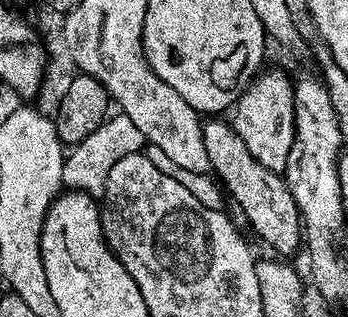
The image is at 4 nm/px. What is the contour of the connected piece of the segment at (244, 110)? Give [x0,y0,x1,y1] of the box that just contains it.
[231,70,297,171]

